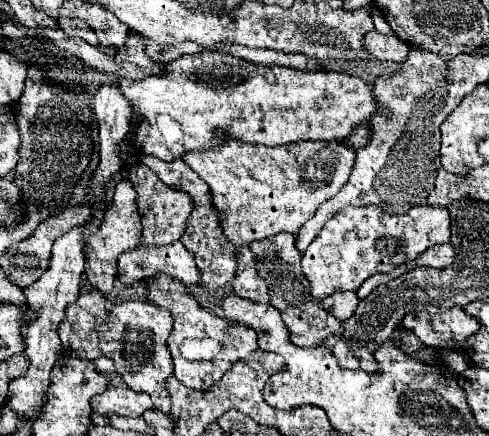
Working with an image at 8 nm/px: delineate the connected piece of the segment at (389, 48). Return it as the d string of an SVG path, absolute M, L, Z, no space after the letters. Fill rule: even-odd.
M368 32L364 36L364 48L370 56L378 60L392 60L392 62L402 62L408 56L410 46L402 42L396 34L380 34L380 32Z

